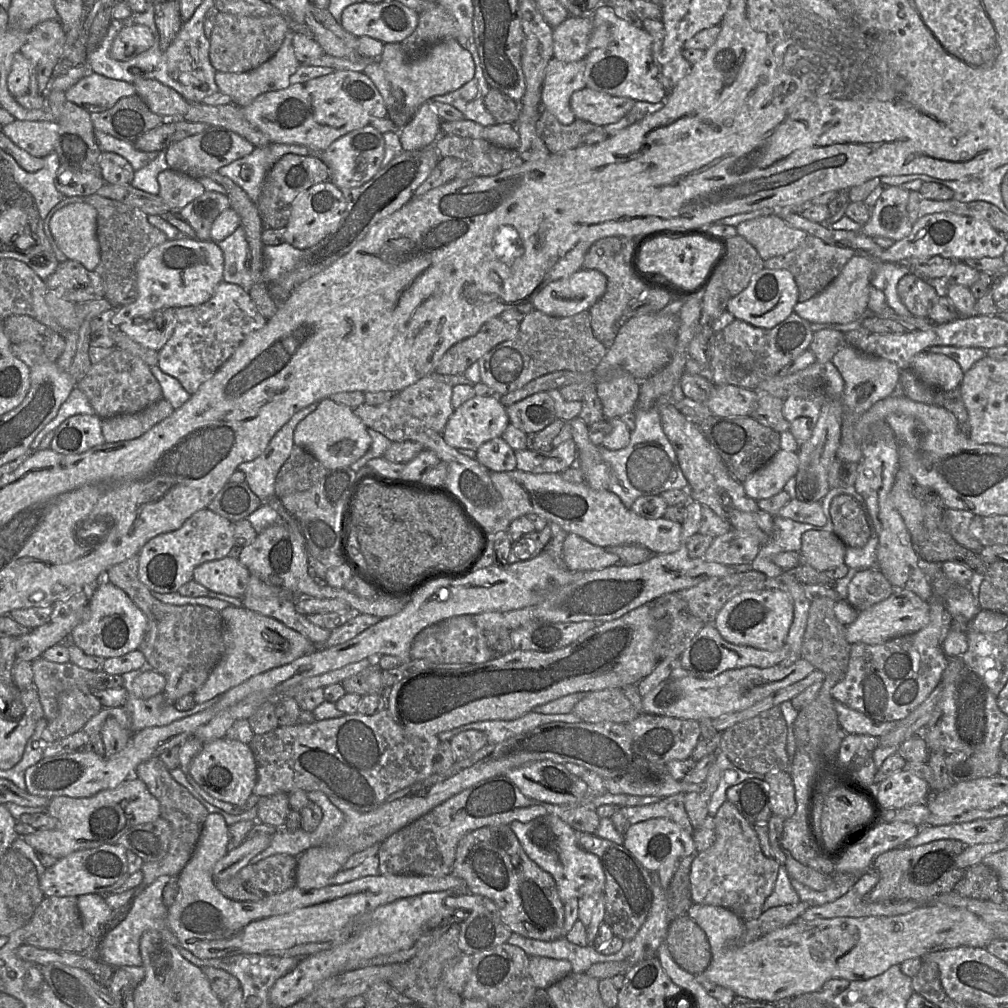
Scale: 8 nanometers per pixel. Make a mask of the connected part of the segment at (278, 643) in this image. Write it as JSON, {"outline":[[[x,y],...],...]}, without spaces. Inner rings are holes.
{"outline":[[[229,606],[220,611],[220,615],[224,624],[225,651],[206,682],[193,694],[196,704],[218,697],[253,676],[287,665],[318,649],[317,645],[282,622],[247,608]]]}

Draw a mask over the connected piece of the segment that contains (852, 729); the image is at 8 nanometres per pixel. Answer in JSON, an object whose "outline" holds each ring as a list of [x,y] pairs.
{"outline":[[[834,700],[838,722],[846,734],[870,735],[880,738],[895,728],[897,721],[879,722]]]}

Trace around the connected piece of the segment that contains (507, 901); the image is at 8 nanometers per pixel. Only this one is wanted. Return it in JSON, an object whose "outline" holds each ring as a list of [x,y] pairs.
{"outline":[[[509,825],[485,826],[466,834],[458,843],[452,875],[465,881],[469,893],[491,899],[498,907],[502,922],[512,933],[546,942],[566,936],[563,931],[564,903],[554,878],[527,856]]]}

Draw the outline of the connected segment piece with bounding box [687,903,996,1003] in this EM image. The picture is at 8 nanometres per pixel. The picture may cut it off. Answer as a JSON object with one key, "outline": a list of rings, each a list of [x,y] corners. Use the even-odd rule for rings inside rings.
{"outline":[[[942,903],[921,905],[908,913],[895,916],[796,920],[743,946],[737,946],[736,941],[744,931],[744,921],[731,910],[714,905],[692,904],[687,914],[705,932],[710,944],[711,961],[703,975],[710,982],[732,990],[738,997],[766,1003],[819,991],[830,979],[867,980],[882,974],[893,965],[900,965],[912,958],[922,958],[930,952],[959,946],[985,948],[996,939],[992,929],[977,915],[964,908]]]}

